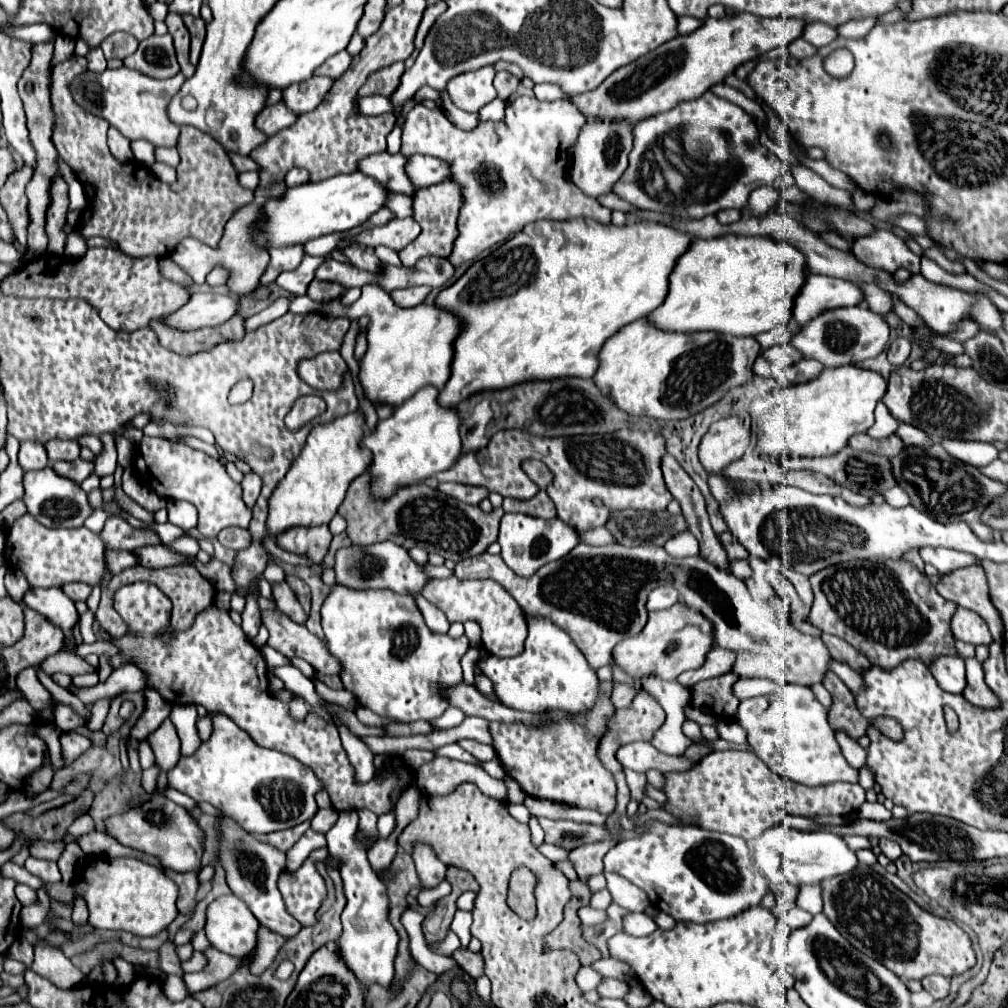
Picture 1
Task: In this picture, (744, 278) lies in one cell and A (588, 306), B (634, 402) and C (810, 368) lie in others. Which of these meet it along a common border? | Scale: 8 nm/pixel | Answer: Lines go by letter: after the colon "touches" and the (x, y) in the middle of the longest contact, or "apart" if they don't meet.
A: touches (669, 276)
B: touches (697, 331)
C: apart

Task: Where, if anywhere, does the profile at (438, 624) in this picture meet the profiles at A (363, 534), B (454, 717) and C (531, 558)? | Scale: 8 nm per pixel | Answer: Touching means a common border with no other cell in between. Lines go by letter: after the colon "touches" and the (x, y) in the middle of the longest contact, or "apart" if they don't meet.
A: apart
B: apart
C: apart

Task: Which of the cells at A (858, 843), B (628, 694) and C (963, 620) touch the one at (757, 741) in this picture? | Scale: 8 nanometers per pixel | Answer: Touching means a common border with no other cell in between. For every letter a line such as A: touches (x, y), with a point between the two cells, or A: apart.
A: apart
B: apart
C: apart

